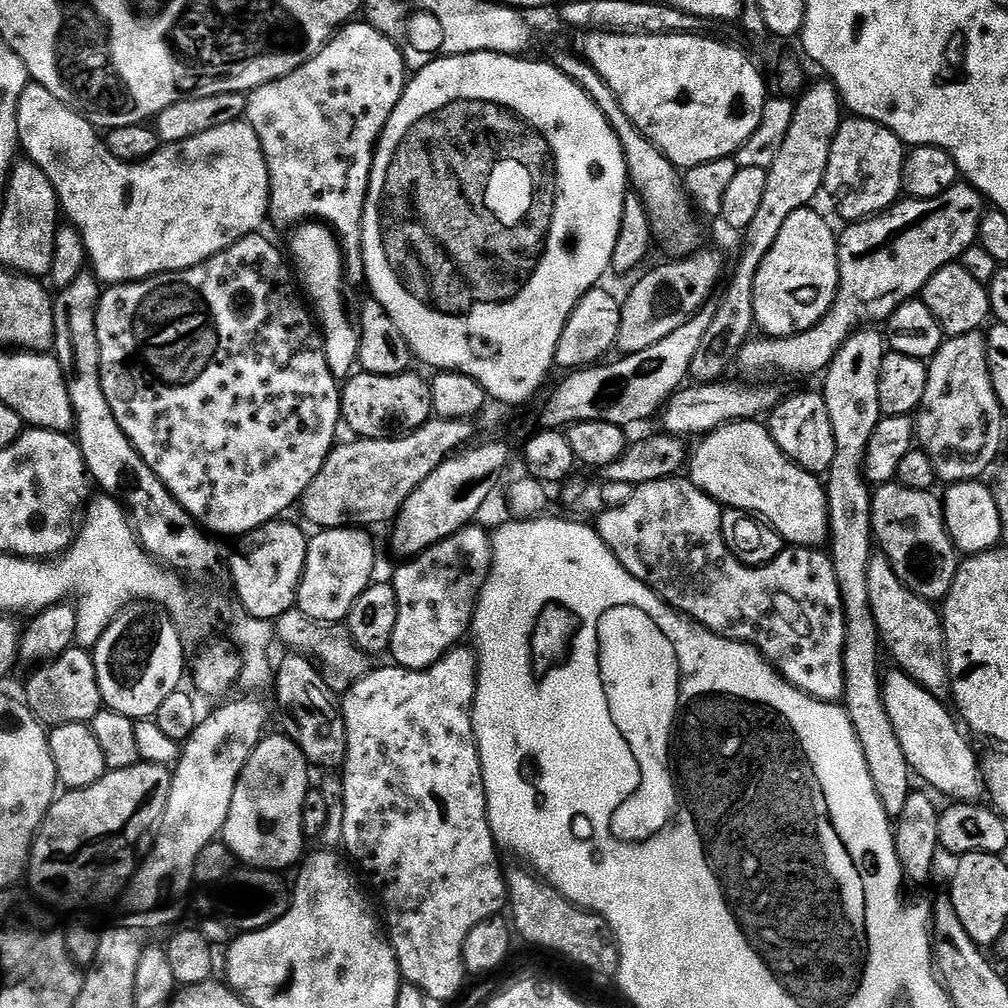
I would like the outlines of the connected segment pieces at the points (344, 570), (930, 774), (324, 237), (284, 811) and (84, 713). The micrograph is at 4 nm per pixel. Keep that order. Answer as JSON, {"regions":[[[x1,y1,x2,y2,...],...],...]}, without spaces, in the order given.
{"regions":[[[360,526,347,528,325,528,317,531,308,541,306,566,300,579,300,588,296,591,296,607,302,614,323,624,339,624,347,621,350,610,359,596,373,583,376,572,376,548]],[[899,670,893,672,883,681,886,714,890,714,894,730,898,730,898,742,902,742,906,762,911,766,913,773,919,779,921,776,929,784,927,785,929,789,937,788,942,795,952,796,948,798,953,801,979,801,980,791,983,793,986,788,982,779,982,764,979,759,976,761,975,750,960,733,961,725,957,717,944,709,945,701,941,697,927,692,905,672]],[[306,222,297,227,292,234,290,264,299,283,303,287,304,284,308,287,309,297,307,296,307,299,310,304,310,299,312,299,313,305,311,304,311,307,314,309,315,319,322,325,324,353,326,354,326,362,330,366,330,374,334,374,337,382,347,381,353,375,358,364,360,337,353,321,351,324,344,314,344,298,340,294,340,282,342,280,341,243,329,227,318,222]],[[286,734,279,735,265,735,250,754,236,783,230,814,222,833,224,843,230,846,237,861,253,868,285,870,292,863,295,865,306,852,302,802,306,802,310,790,310,765,292,739]],[[79,646,67,648,64,653,39,665,28,680,28,709,45,726,58,724,88,724,99,714,102,701,96,677,96,662,91,651]]]}

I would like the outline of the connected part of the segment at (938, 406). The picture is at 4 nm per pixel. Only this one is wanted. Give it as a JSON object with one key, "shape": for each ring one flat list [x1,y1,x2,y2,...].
{"shape":[[983,331,947,337,927,361,926,394,914,416,916,440,924,453,932,459,934,470,945,485,961,484,964,480,979,481,980,476,996,460,1000,443,1004,440,1005,409,1000,407,990,382,988,369,988,341]]}

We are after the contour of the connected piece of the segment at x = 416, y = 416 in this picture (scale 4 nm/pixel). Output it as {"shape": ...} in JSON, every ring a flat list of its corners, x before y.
{"shape":[[365,371,353,375,340,393,340,414,346,428,348,424,352,434,366,440,392,440,427,424,434,416,430,383,412,375,379,376]]}

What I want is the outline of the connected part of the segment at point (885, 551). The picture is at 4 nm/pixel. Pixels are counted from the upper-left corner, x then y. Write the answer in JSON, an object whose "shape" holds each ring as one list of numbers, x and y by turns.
{"shape":[[895,482,879,485,872,492,872,535,879,551,890,562,890,566,894,566,894,574,902,578,904,585,929,602,943,602,948,597,950,586,954,586,956,571,960,569,962,563,956,544,950,538,944,521,944,505,941,497,936,495,935,491,910,490]]}

